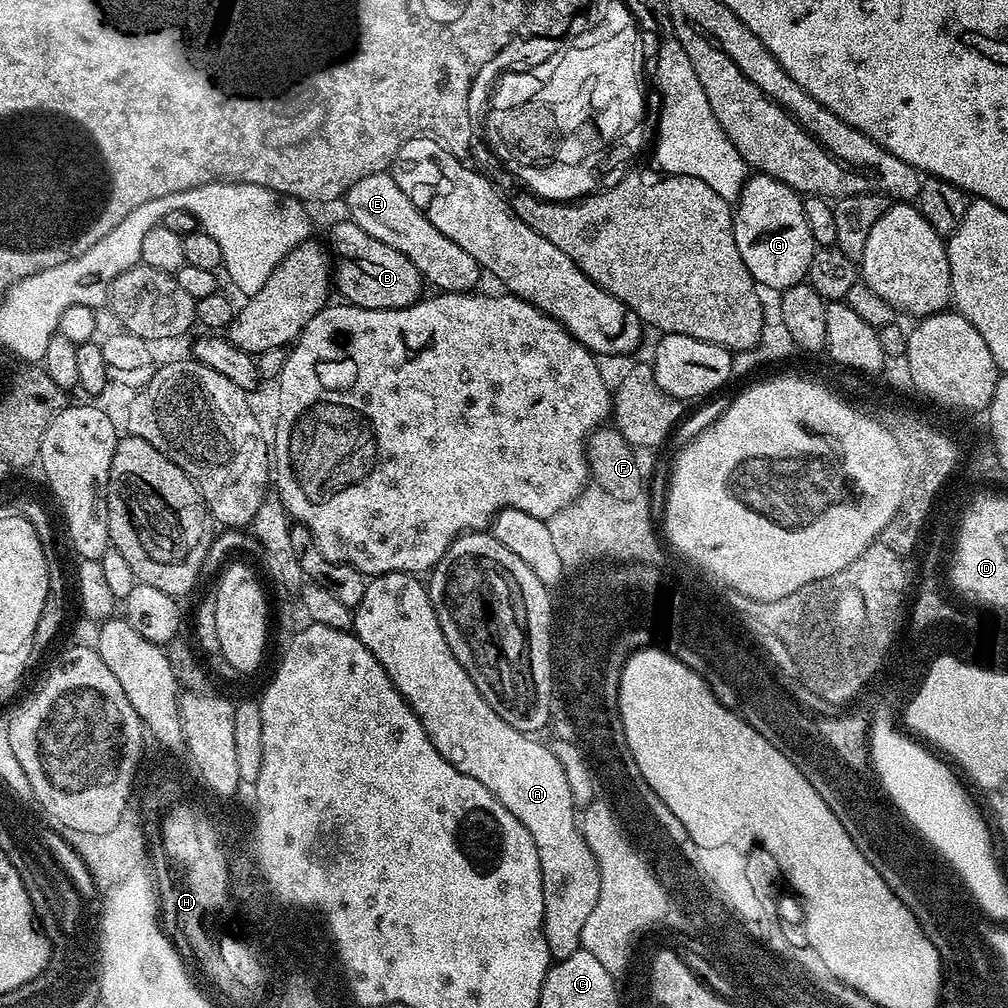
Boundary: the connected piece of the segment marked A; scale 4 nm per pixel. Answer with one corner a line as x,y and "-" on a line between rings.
387,572
384,576
371,577
366,586
366,594
362,594
362,602
354,609
352,618
354,634
364,643
366,650
370,650
370,654
374,654
374,658
378,658
378,662
386,670
390,682
394,682
396,689
402,693
405,700
408,701
408,705
414,710
416,717
422,722
422,726
426,730
430,742
434,742
438,754
442,754
442,758
446,758
446,762
450,762
450,766
462,770
462,774
470,774
470,778
474,778
474,782
482,782
482,786
486,786
486,790
490,790
494,794
494,798
498,798
498,802
502,802
502,806
506,806
506,810
510,810
510,814
514,814
514,818
518,818
518,822
522,822
522,826
526,826
530,838
534,838
544,883
544,933
546,934
548,954
553,961
565,960
570,958
570,954
581,951
582,926
586,925
586,918
593,913
598,903
600,882
598,862
578,827
578,805
572,799
572,790
570,782
567,780
566,770
563,769
555,754
551,752
547,743
539,744
535,735
520,732
514,726
510,726
510,722
498,718
498,714
489,706
486,698
482,698
482,694
478,694
478,686
474,686
470,674
466,674
466,670
458,662
458,658
454,658
454,654
442,634
442,626
438,626
438,618
432,609
427,587
421,581
419,584
416,580
419,579
415,575
406,572

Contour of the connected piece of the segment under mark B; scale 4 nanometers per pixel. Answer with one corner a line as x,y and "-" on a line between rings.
348,218
329,230
328,240
334,257
334,288
337,293
340,291
344,295
341,297
347,303
370,310
394,310
410,306
421,299
422,277
418,266
414,266
406,254
394,250
394,246
378,242
378,238
366,234
366,230

